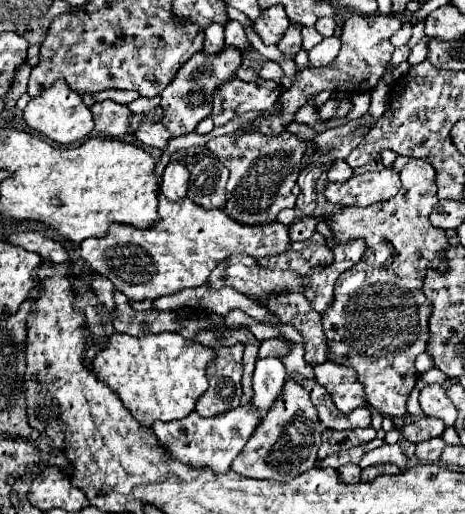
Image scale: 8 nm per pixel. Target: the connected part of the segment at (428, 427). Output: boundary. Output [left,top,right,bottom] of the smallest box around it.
[400,417,446,443]

